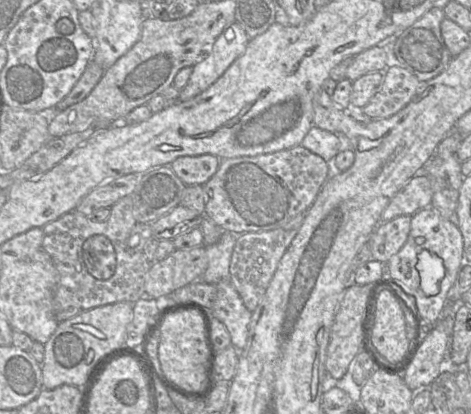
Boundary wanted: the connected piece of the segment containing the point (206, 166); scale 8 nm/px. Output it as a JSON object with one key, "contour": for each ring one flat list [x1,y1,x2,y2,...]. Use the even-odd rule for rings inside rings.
{"contour":[[211,154,182,156,170,164,186,185,204,185,216,173,219,165,220,158]]}

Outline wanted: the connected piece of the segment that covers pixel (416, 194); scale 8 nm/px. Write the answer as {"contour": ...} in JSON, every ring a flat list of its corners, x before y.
{"contour":[[427,175,411,178,391,199,381,215,381,223,398,216,413,216,418,211,430,207,433,189]]}

